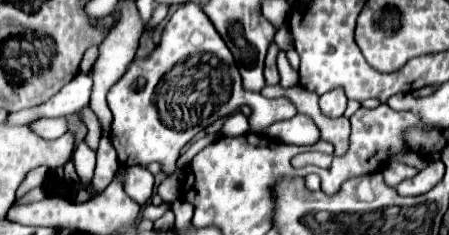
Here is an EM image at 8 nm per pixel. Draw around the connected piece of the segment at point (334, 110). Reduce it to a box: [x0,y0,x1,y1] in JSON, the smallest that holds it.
[320,88,348,118]

